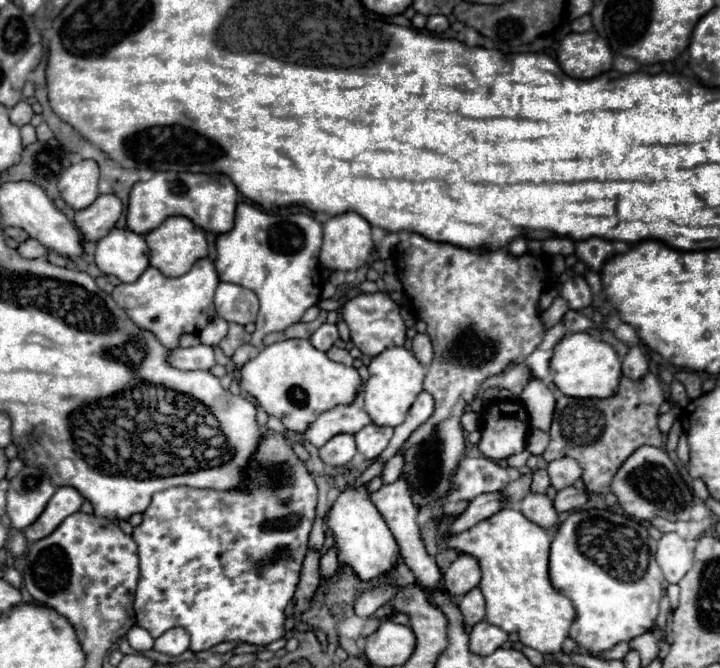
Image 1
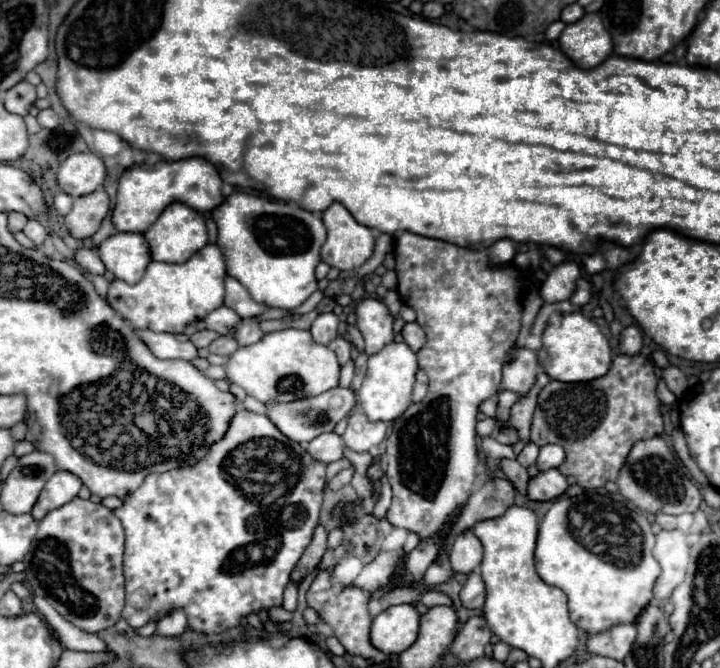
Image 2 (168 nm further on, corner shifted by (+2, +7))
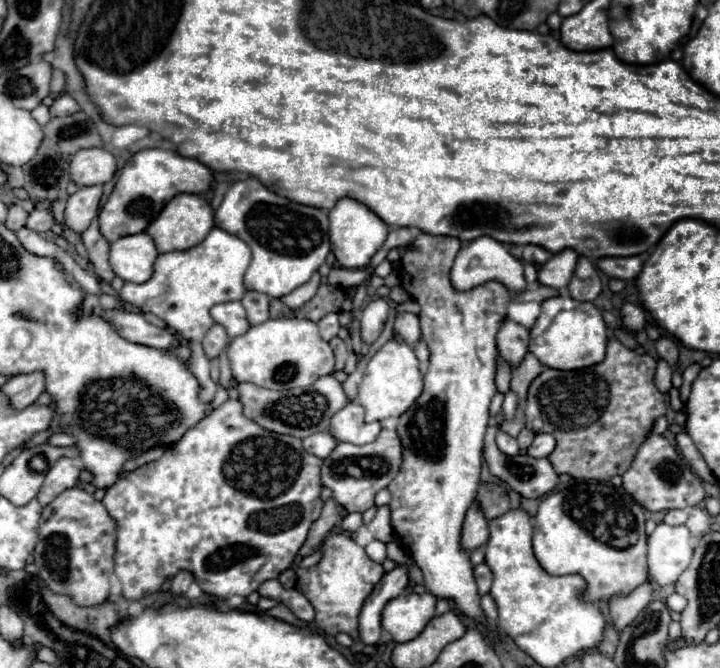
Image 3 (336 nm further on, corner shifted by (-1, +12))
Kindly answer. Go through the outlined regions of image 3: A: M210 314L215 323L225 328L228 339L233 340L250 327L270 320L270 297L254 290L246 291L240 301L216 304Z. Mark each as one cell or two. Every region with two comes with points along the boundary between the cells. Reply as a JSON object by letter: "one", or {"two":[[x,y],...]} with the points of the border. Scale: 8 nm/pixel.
{"A":{"two":[[240,300],[245,314],[249,327]]}}

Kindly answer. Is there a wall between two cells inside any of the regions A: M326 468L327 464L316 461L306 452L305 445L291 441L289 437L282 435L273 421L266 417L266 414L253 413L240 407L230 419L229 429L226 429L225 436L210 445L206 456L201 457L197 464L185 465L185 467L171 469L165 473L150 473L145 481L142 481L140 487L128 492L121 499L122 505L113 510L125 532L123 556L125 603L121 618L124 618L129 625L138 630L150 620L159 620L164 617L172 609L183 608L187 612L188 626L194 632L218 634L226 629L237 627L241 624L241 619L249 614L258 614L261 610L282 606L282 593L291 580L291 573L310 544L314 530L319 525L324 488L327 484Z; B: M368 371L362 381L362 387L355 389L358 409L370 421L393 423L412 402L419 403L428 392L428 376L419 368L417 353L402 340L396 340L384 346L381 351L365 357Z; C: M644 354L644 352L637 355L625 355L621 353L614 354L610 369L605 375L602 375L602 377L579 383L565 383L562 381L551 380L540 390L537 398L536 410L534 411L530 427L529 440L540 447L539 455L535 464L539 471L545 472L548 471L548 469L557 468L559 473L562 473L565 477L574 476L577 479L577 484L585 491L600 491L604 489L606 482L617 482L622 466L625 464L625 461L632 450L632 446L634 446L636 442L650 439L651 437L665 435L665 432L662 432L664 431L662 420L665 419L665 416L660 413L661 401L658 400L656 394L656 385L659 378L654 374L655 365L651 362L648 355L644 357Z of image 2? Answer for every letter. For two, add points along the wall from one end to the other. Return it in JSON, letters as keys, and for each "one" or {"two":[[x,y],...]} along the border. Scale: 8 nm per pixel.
{"A":"one","B":{"two":[[419,368],[414,375],[414,384],[410,397],[413,401]]},"C":{"two":[[540,447],[548,443],[556,443],[561,446],[564,452],[564,460],[557,468]]}}

